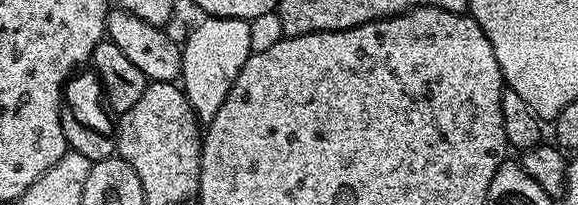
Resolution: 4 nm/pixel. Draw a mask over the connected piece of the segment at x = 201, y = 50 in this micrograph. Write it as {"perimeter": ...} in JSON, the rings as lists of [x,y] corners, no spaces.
{"perimeter":[[[206,16],[205,21],[194,24],[189,30],[189,38],[181,45],[181,75],[179,84],[184,89],[198,122],[208,123],[215,119],[227,91],[235,83],[243,63],[247,63],[249,54],[254,52],[254,26],[243,19]]]}

